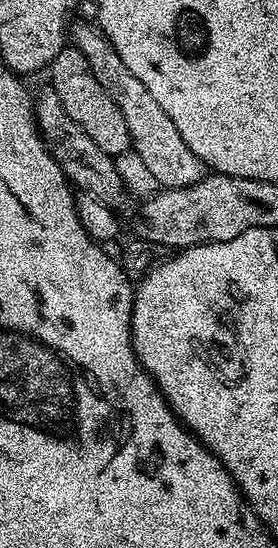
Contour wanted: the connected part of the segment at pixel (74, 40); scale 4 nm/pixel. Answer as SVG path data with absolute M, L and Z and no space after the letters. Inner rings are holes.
M73 21L70 26L70 42L78 48L78 52L82 52L82 56L86 56L86 64L90 64L90 72L94 72L94 80L98 80L98 84L106 88L110 100L118 104L118 112L122 112L122 117L126 120L126 128L130 128L132 141L130 148L154 175L157 187L186 190L195 182L202 181L206 176L204 162L198 160L198 156L194 156L190 148L186 148L186 140L182 140L182 132L174 128L174 120L170 120L170 116L162 112L158 100L154 100L154 96L146 92L146 84L142 84L142 80L138 80L138 76L134 76L130 68L126 68L122 56L114 52L114 44L110 44L110 40L99 25L95 21Z

